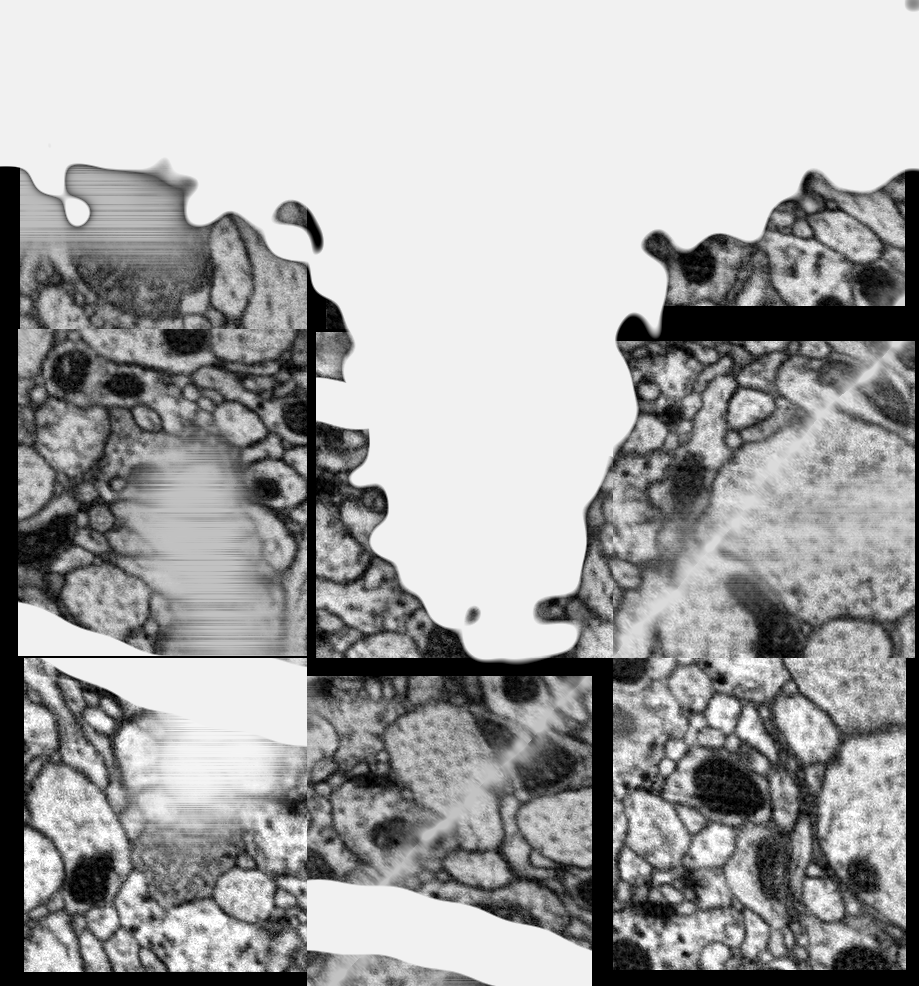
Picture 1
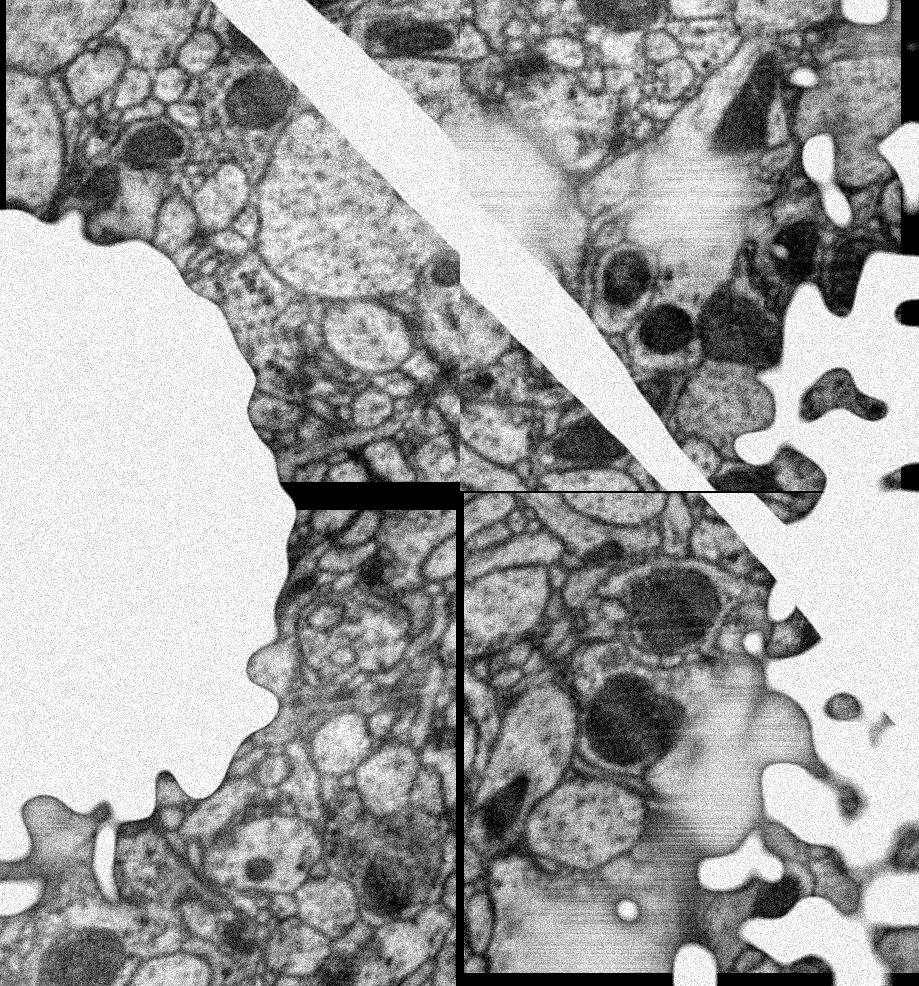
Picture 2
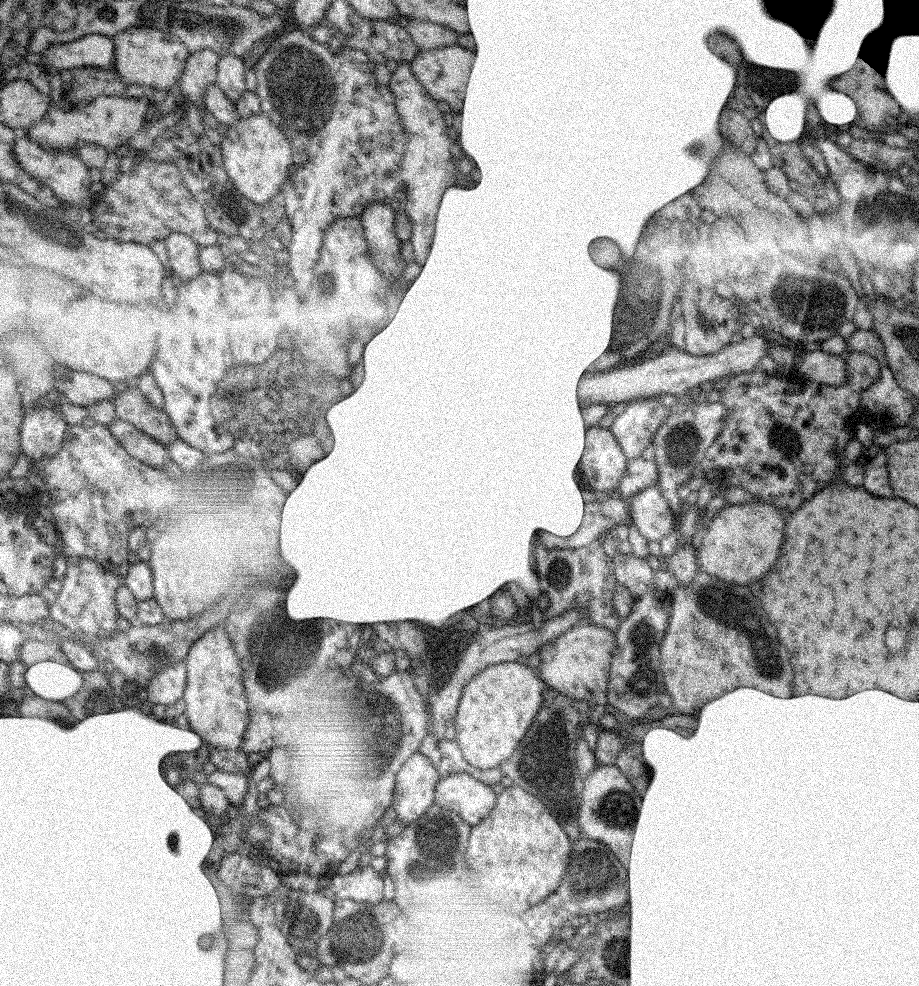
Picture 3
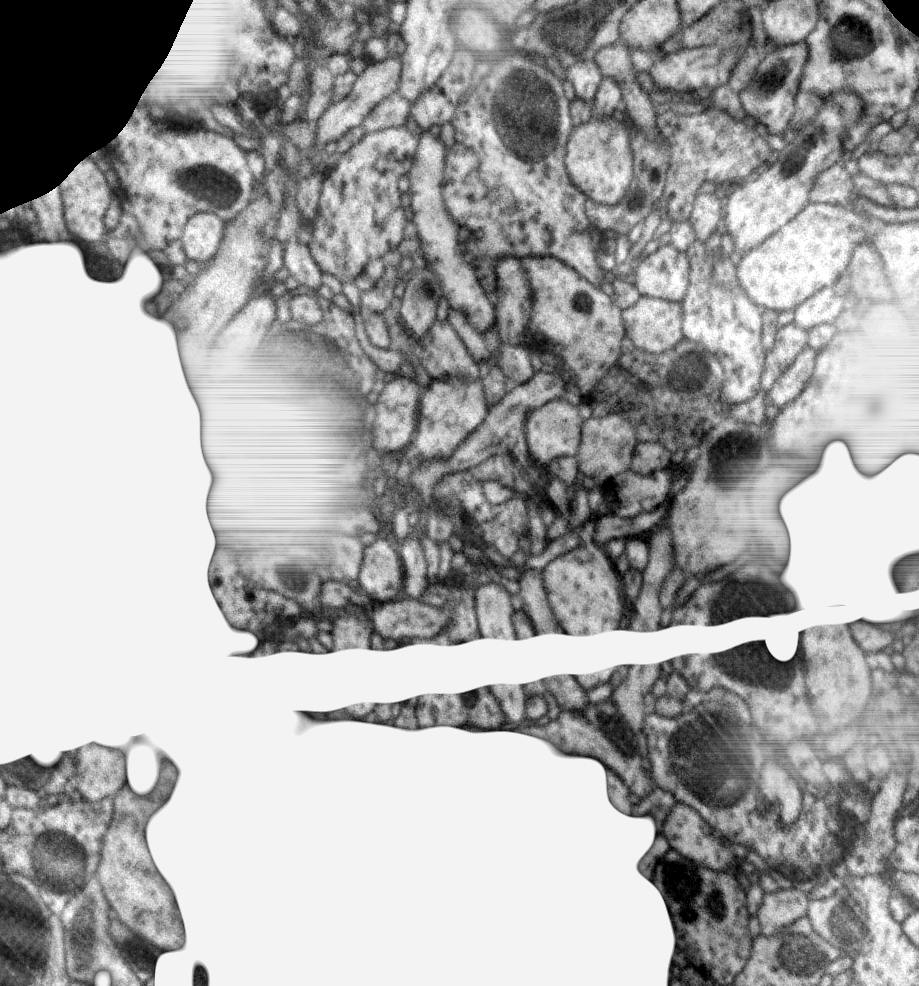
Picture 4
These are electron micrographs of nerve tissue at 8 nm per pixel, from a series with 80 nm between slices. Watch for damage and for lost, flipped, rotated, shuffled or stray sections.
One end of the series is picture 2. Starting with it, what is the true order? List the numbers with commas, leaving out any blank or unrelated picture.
2, 4, 3, 1

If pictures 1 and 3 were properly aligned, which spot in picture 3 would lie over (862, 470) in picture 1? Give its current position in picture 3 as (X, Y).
(916, 594)

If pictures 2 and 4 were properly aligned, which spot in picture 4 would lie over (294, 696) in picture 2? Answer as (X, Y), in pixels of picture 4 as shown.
(485, 433)

